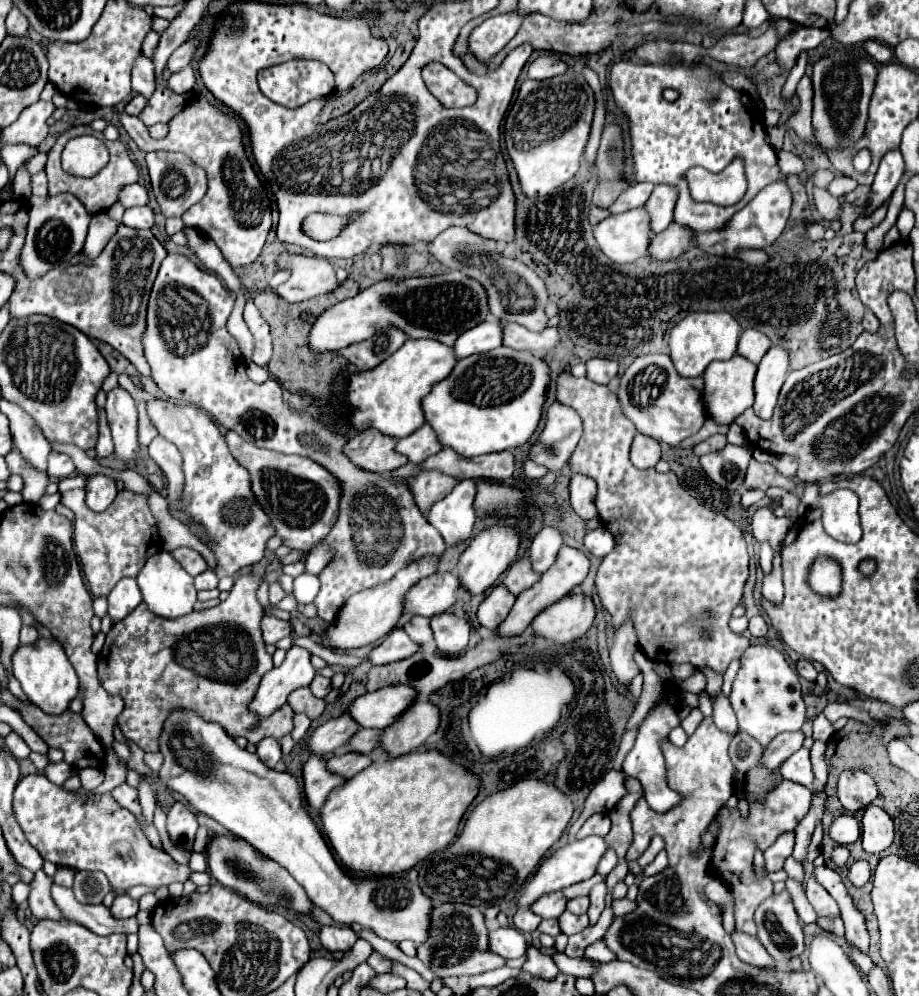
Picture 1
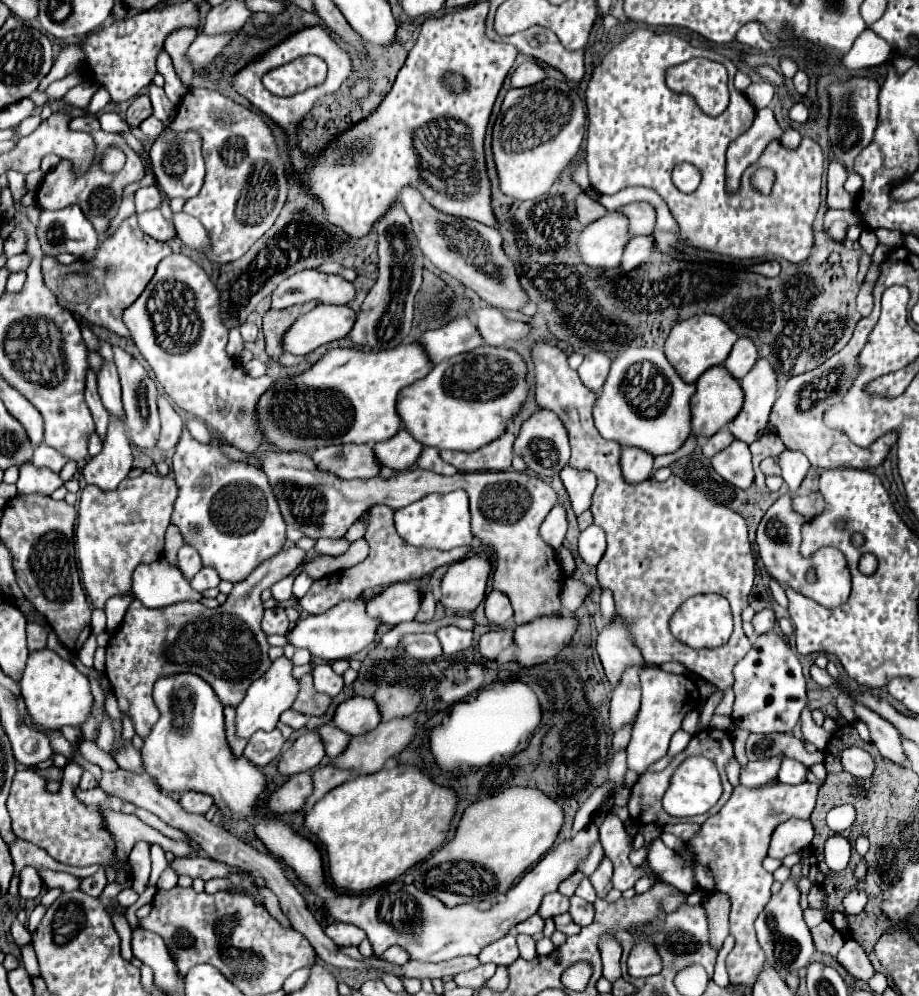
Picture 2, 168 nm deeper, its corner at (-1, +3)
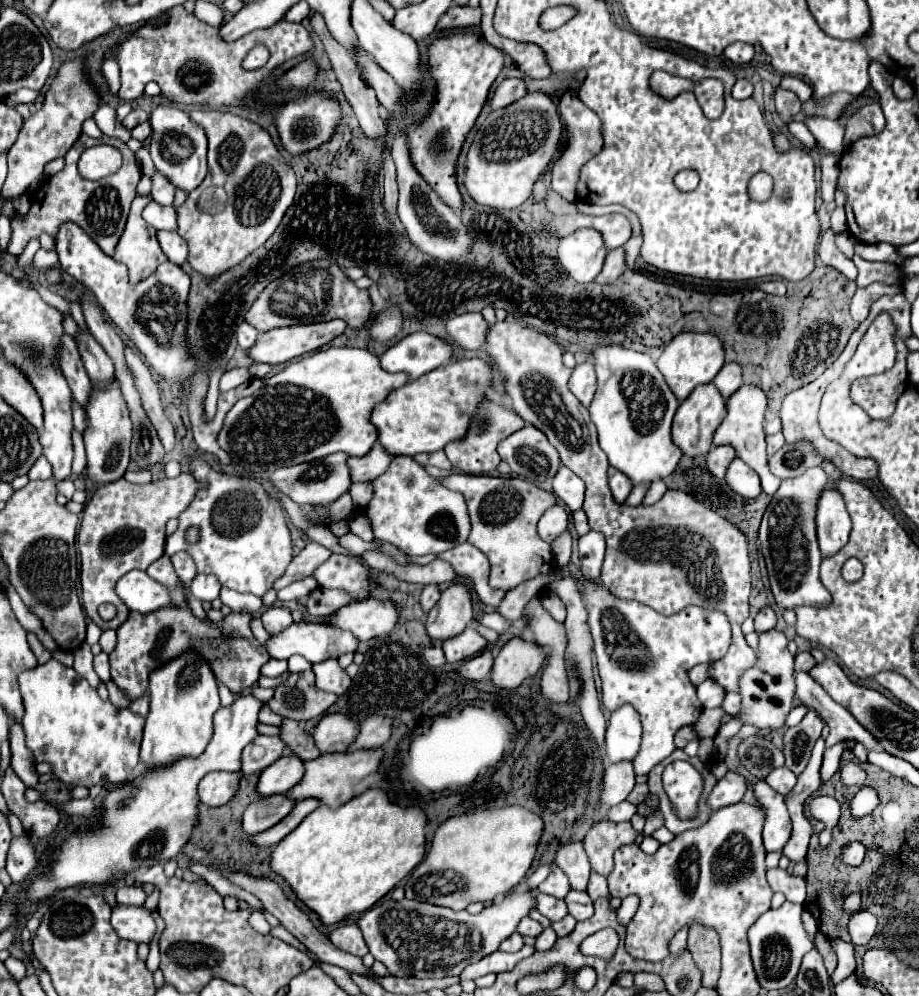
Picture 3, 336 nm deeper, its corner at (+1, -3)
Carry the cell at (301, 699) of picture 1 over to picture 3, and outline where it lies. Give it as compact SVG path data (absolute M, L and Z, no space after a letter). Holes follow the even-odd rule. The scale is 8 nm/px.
M313 671L291 673L285 683L275 689L273 699L267 703L275 713L293 721L309 721L327 713L337 701L333 693L319 691Z

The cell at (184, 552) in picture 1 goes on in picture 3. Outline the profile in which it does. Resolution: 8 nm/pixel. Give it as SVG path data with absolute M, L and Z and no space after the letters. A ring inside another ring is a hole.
M187 551L175 553L175 555L171 557L171 563L173 563L175 571L177 571L177 577L179 577L185 585L189 585L189 583L193 581L193 577L197 575L195 563L193 563L193 559L187 555Z

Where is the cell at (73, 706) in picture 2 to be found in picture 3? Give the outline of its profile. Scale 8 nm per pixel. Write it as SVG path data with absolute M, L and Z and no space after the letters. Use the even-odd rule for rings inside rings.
M49 659L47 663L33 667L31 671L23 671L23 675L19 675L19 687L25 707L21 725L25 729L27 747L33 751L35 761L51 763L53 773L63 783L87 787L95 783L121 783L137 767L145 721L129 709L119 711L111 705L111 701L101 701L97 691L91 691L89 683L81 675L77 675L75 669L65 667L57 659Z

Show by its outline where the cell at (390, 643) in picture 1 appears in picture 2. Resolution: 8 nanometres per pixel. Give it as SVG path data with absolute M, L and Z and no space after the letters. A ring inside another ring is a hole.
M419 633L419 635L405 635L399 643L407 653L413 653L417 659L437 659L443 655L441 643L435 633Z

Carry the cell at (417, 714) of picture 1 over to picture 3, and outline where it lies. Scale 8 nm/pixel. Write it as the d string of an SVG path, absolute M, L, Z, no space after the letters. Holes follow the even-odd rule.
M383 749L379 751L353 751L353 753L335 753L335 755L321 755L313 761L305 763L305 777L301 779L301 783L297 783L287 797L299 801L305 797L315 797L321 803L329 805L329 807L339 807L343 803L347 803L353 797L353 787L365 779L367 775L375 773L381 759L383 759Z

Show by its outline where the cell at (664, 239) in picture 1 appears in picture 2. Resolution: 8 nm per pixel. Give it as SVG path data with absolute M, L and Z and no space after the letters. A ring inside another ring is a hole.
M631 237L625 245L625 251L623 251L623 259L619 263L619 269L621 271L633 271L637 269L637 265L643 265L649 255L653 253L653 241L651 237Z

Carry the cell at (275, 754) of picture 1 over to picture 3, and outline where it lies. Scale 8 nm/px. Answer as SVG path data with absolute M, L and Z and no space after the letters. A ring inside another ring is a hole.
M259 735L257 739L253 739L245 749L243 749L243 757L241 757L241 771L245 775L251 773L259 773L265 767L269 767L271 763L275 763L281 755L283 755L285 743L279 737L269 737L269 735Z

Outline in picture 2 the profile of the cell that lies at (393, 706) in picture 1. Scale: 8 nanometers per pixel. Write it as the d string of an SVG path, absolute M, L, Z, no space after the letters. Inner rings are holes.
M353 697L343 701L339 709L335 709L335 715L331 719L335 727L339 727L351 737L373 731L379 725L379 721L381 719L377 717L377 705L373 705L373 699L365 697Z

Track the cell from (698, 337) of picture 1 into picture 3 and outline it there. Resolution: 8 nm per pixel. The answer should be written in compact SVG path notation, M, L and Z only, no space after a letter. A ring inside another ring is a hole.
M683 331L677 333L671 343L665 347L663 355L657 361L659 371L663 373L667 385L671 387L671 391L675 393L675 397L679 401L687 399L689 393L703 383L711 383L713 377L721 371L721 367L725 365L725 347L723 341L713 335L713 333L693 333L693 331Z

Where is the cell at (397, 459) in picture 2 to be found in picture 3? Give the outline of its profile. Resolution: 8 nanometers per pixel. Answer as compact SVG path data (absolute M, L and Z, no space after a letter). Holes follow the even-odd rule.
M379 441L373 445L373 449L367 455L349 457L347 465L351 469L353 483L377 479L379 475L383 475L383 471L387 471L387 467L391 465L391 459L395 459L395 455L387 455L387 451L383 451Z

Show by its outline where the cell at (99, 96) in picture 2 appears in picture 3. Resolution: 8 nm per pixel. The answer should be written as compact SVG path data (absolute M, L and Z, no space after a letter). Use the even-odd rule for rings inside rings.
M113 59L103 63L103 79L107 83L109 93L117 95L117 91L119 91L119 67L117 67L117 63Z

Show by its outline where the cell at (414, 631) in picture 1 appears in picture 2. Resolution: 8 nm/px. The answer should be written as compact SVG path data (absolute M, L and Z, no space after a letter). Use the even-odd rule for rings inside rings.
M423 593L423 601L421 601L421 607L419 607L419 613L417 613L417 621L431 621L433 619L433 613L435 613L435 599L433 599L433 593Z

